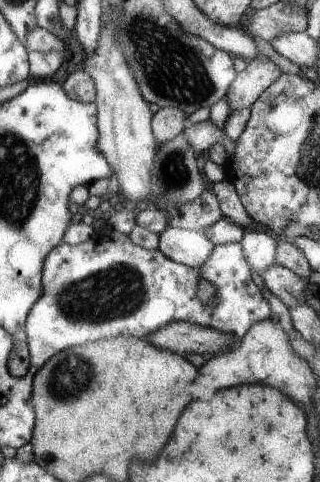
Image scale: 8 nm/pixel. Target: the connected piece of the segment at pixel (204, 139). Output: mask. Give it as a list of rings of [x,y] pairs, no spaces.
[[[211,118],[186,127],[185,138],[197,156],[205,153],[205,150],[210,149],[216,143],[221,143],[229,156],[235,152],[235,143],[225,134],[224,129],[218,129],[211,122]]]

